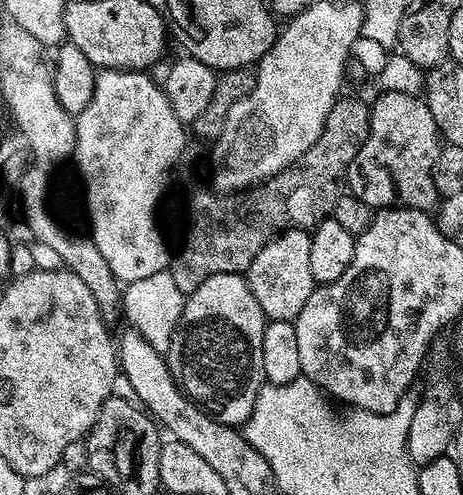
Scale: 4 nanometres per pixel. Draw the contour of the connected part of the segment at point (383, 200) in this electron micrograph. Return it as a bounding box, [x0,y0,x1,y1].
[346,91,441,213]

